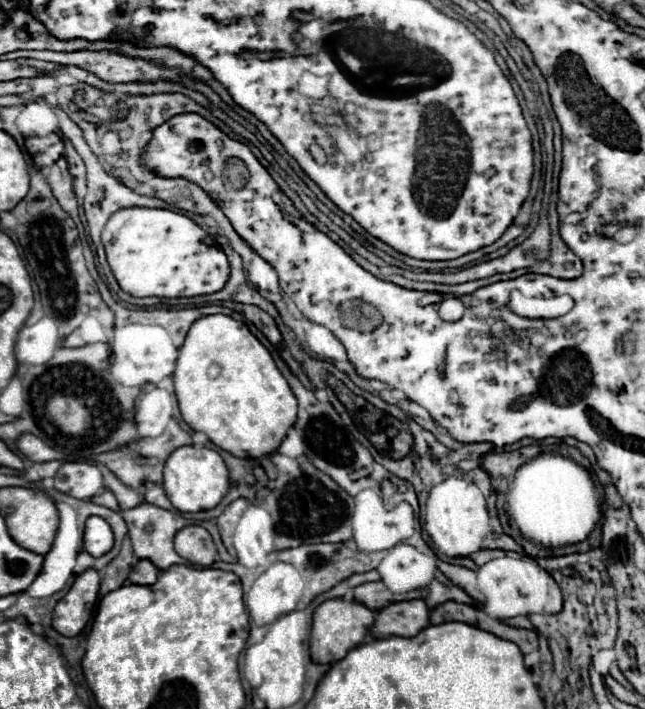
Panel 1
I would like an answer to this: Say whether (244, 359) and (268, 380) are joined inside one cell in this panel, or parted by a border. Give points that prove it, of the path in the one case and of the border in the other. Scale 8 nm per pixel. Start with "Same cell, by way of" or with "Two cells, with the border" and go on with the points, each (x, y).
Same cell, by way of (264, 383)

